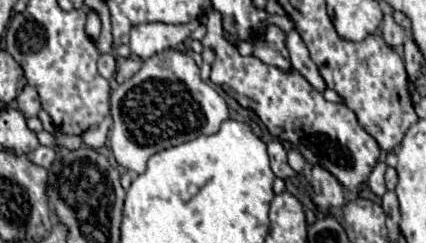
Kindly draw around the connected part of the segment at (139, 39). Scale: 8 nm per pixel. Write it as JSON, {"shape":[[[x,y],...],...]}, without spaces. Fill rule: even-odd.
{"shape":[[[198,20],[188,24],[176,24],[176,26],[162,24],[162,22],[140,24],[134,26],[130,32],[130,48],[136,56],[146,60],[168,48],[180,46],[194,28],[198,28]]]}

